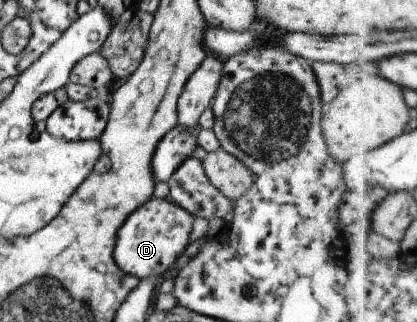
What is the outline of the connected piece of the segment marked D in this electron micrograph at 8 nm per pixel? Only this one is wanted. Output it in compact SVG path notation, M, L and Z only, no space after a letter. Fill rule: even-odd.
M152 197L131 213L119 227L115 249L113 249L113 259L117 267L139 279L153 276L161 280L170 264L191 243L189 239L194 218L194 214L189 214L187 210L175 203L171 204L166 199Z

